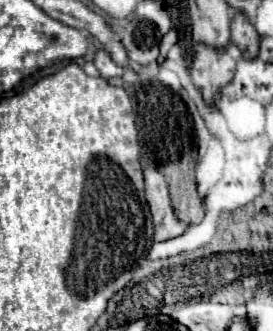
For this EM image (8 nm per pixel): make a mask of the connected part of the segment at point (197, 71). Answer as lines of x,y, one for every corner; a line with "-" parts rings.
196,45
192,61
192,83
202,93
208,105
214,105
220,97
220,89
234,77
234,61
226,51

